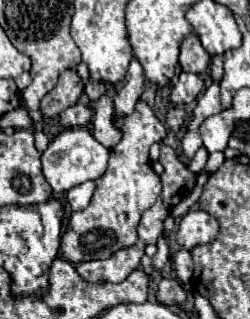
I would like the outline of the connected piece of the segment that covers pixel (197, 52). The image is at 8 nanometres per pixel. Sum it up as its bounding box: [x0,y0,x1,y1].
[179,34,209,74]

